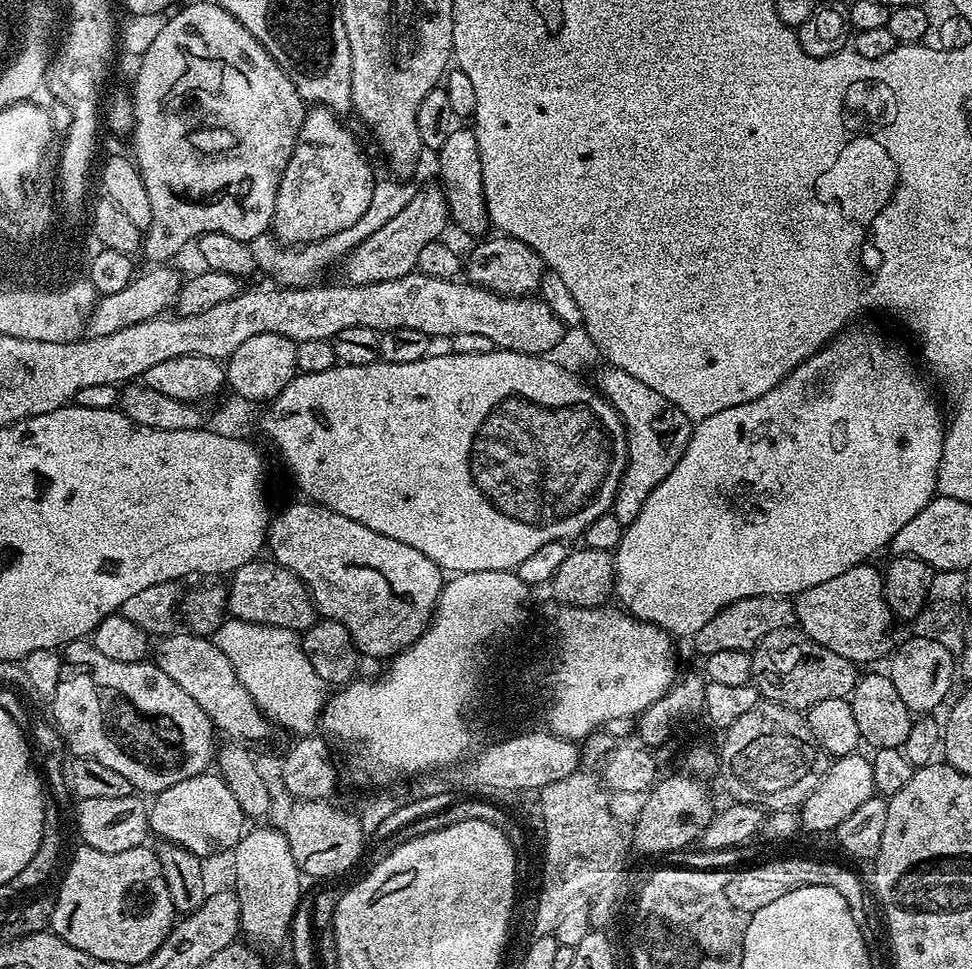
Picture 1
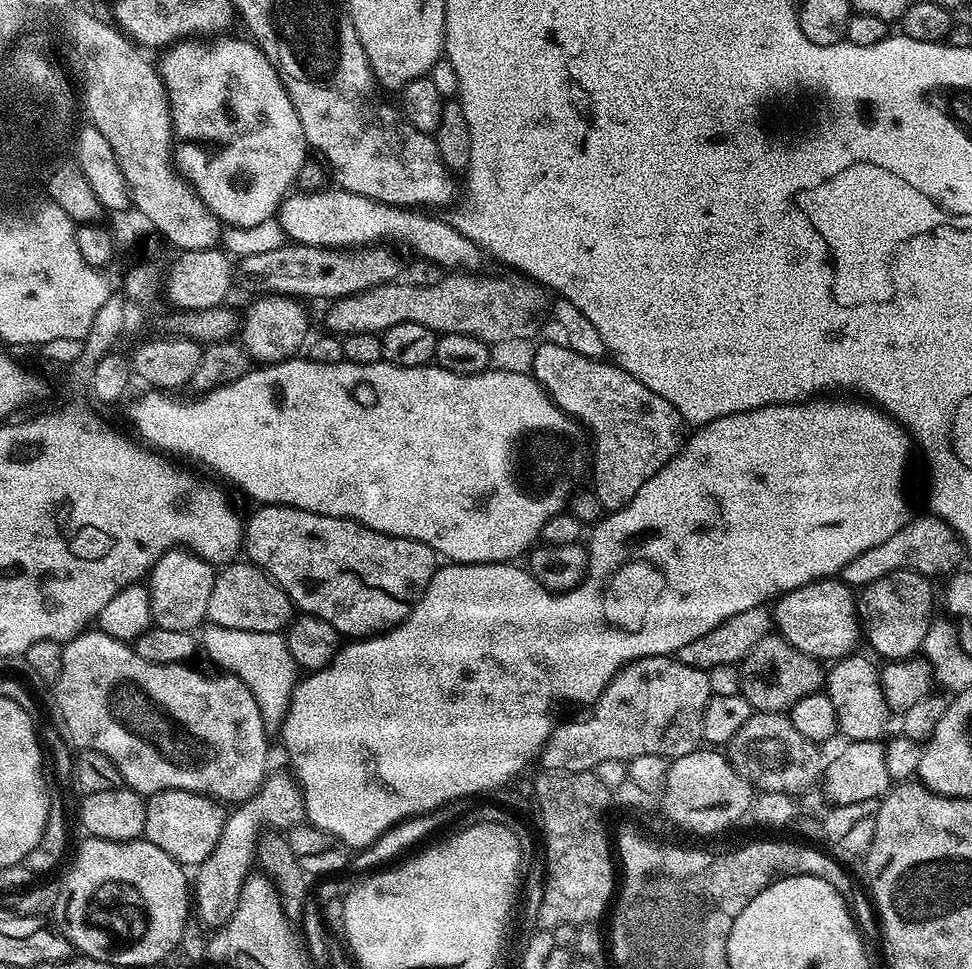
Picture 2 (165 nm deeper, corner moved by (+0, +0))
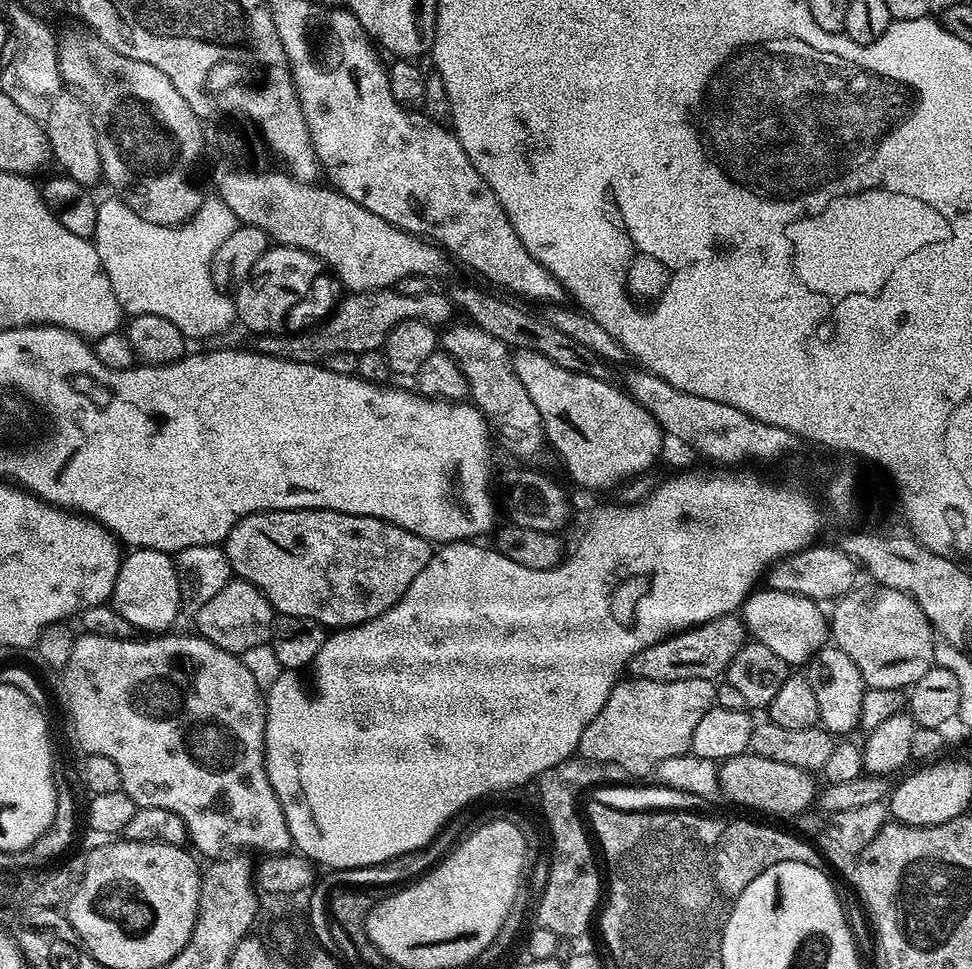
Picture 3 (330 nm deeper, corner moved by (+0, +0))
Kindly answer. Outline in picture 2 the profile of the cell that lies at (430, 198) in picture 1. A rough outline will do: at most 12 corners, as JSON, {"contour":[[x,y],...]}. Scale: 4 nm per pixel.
{"contour":[[285,242],[238,268],[270,294],[333,302],[395,281],[388,252]]}

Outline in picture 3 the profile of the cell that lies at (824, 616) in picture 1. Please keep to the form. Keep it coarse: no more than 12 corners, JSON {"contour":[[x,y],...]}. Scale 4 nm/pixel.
{"contour":[[765,587],[742,605],[755,643],[789,666],[830,640],[826,612]]}

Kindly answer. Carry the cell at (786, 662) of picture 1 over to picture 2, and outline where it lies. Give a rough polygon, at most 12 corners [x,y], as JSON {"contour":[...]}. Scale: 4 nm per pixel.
{"contour":[[779,634],[744,656],[740,695],[787,713],[821,691],[821,661]]}

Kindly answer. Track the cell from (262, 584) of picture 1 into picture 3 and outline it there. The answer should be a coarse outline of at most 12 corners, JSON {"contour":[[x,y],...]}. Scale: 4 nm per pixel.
{"contour":[[230,580],[194,616],[204,640],[236,655],[269,643],[276,612]]}

